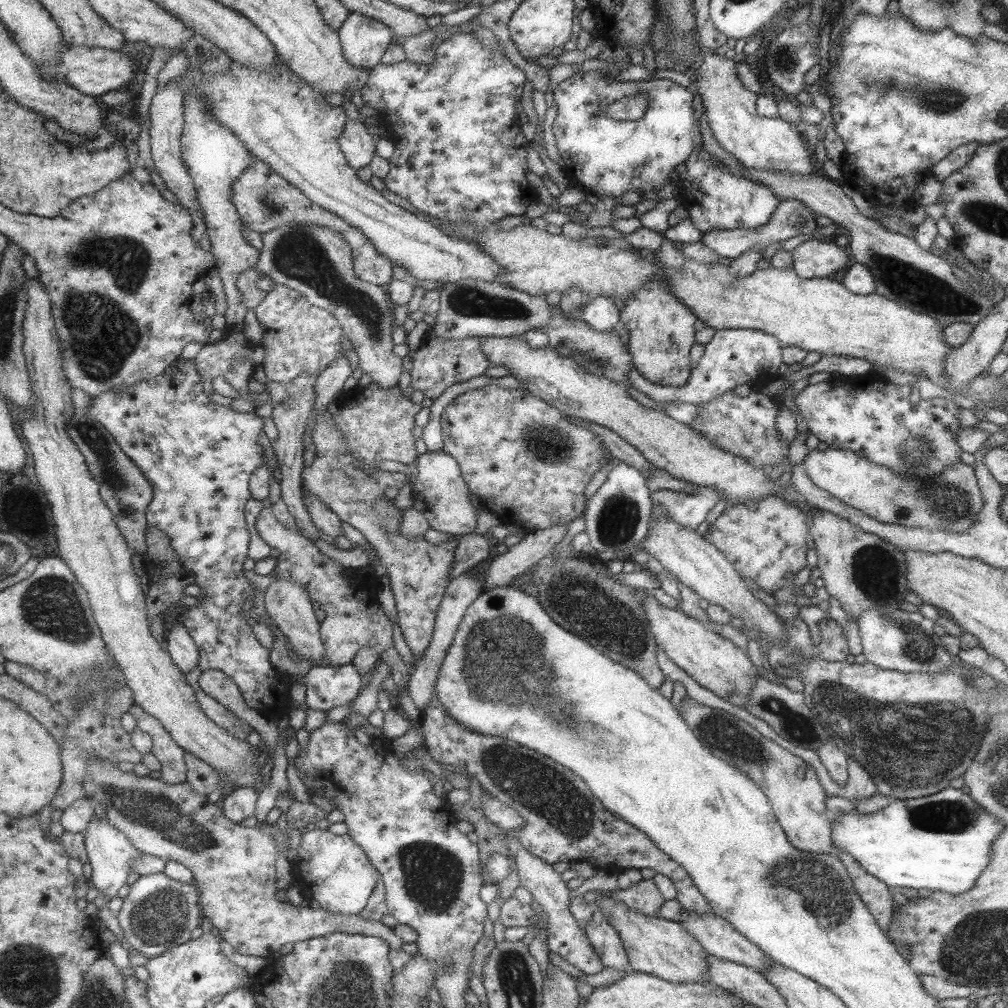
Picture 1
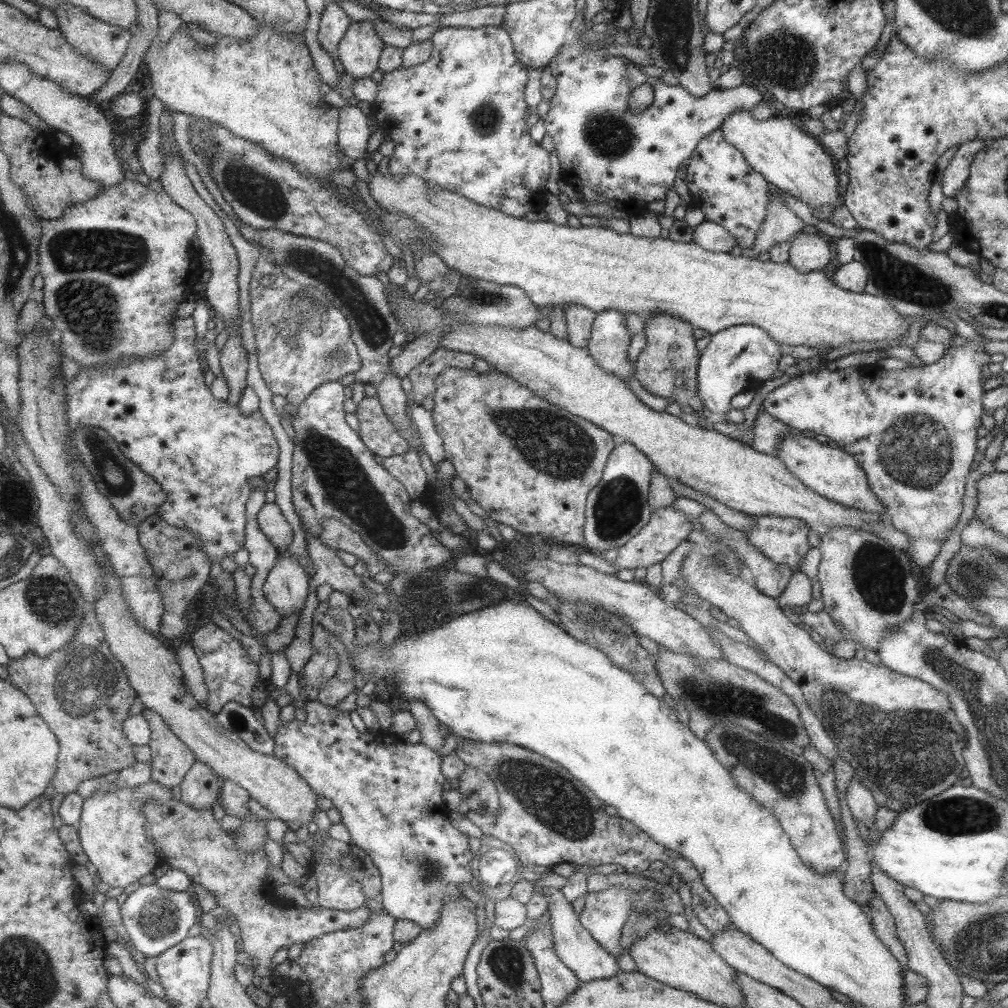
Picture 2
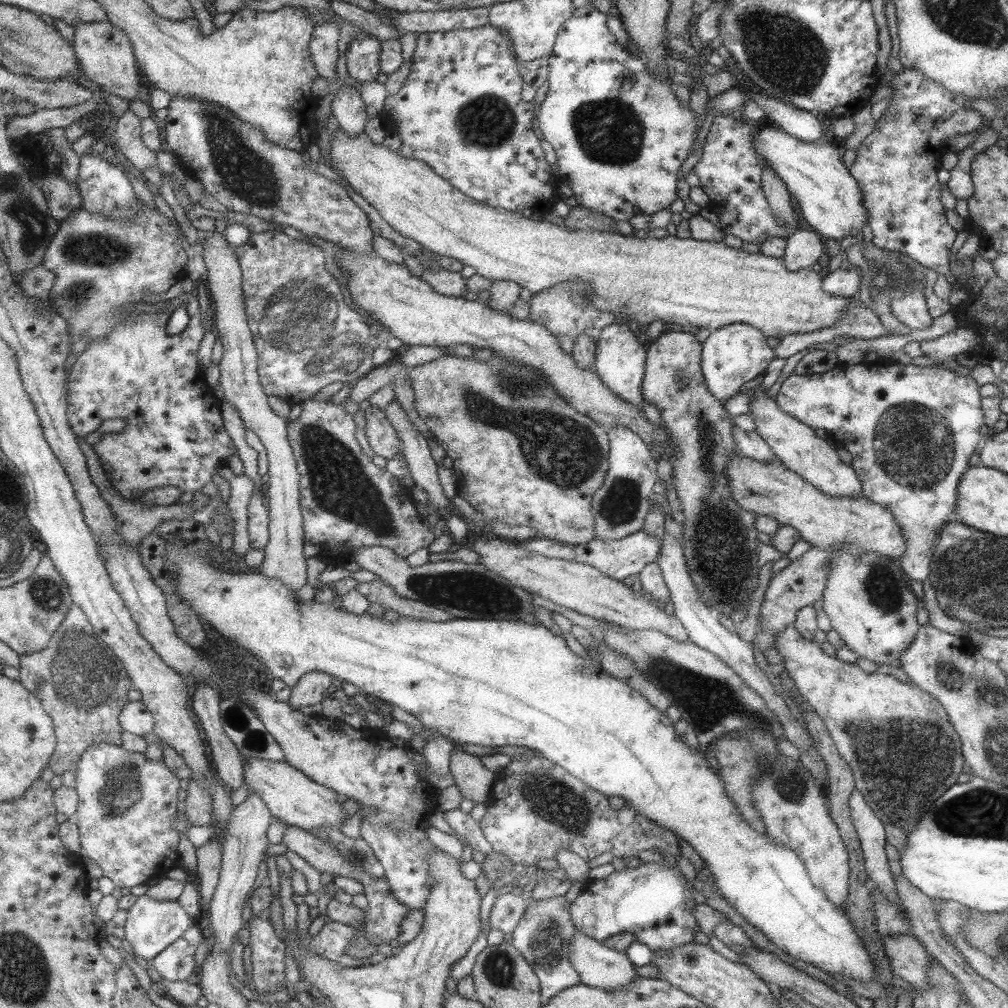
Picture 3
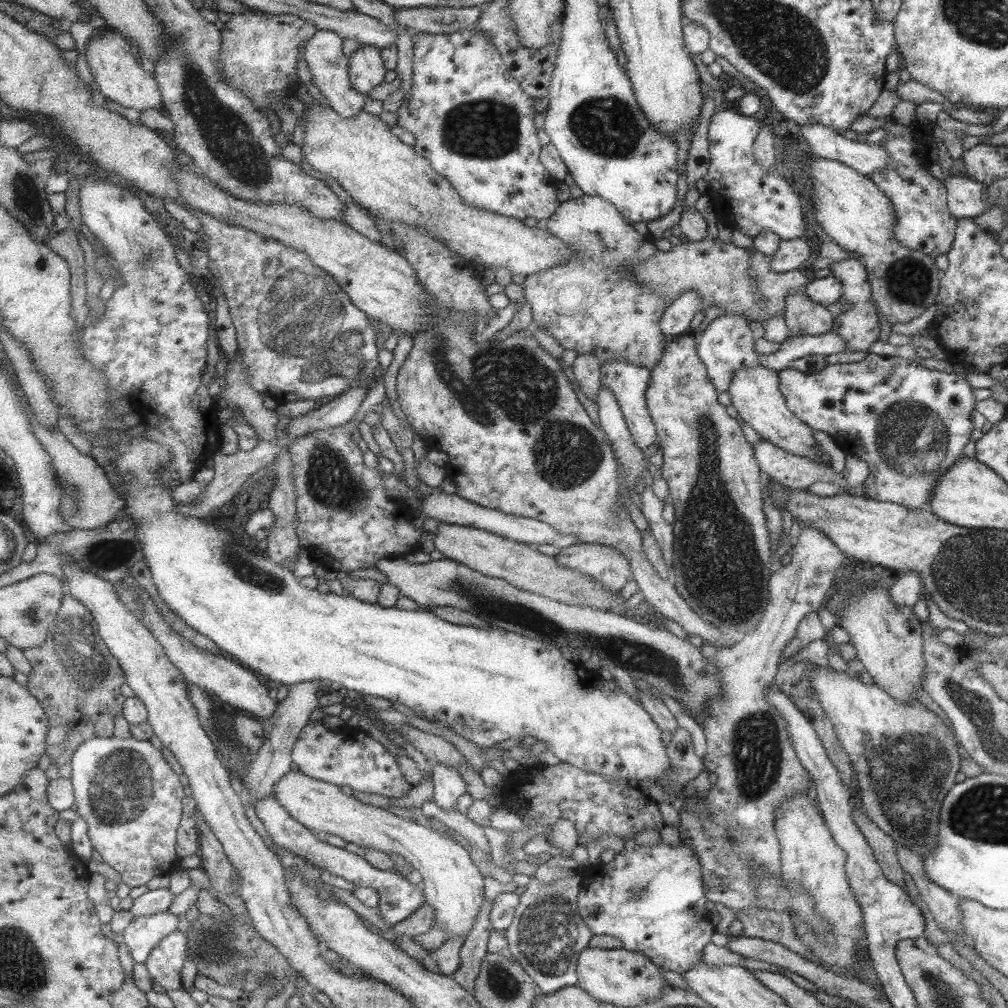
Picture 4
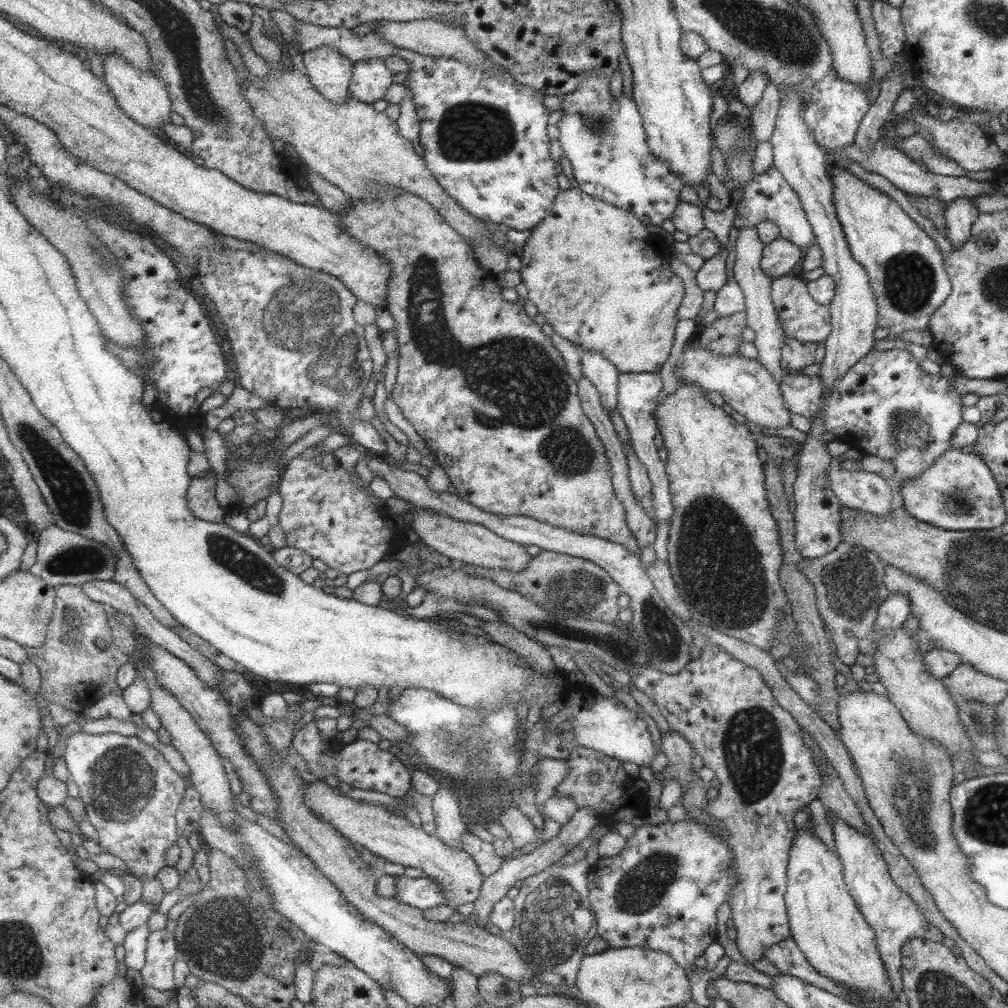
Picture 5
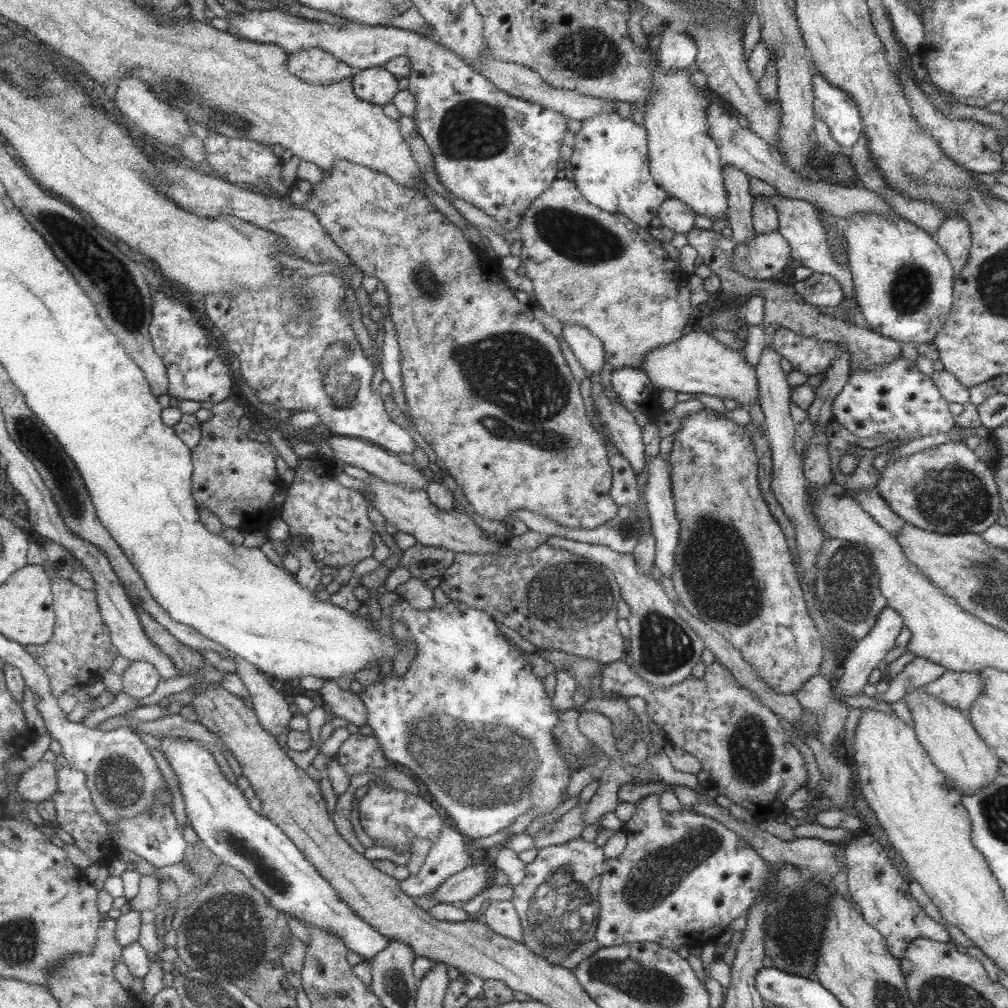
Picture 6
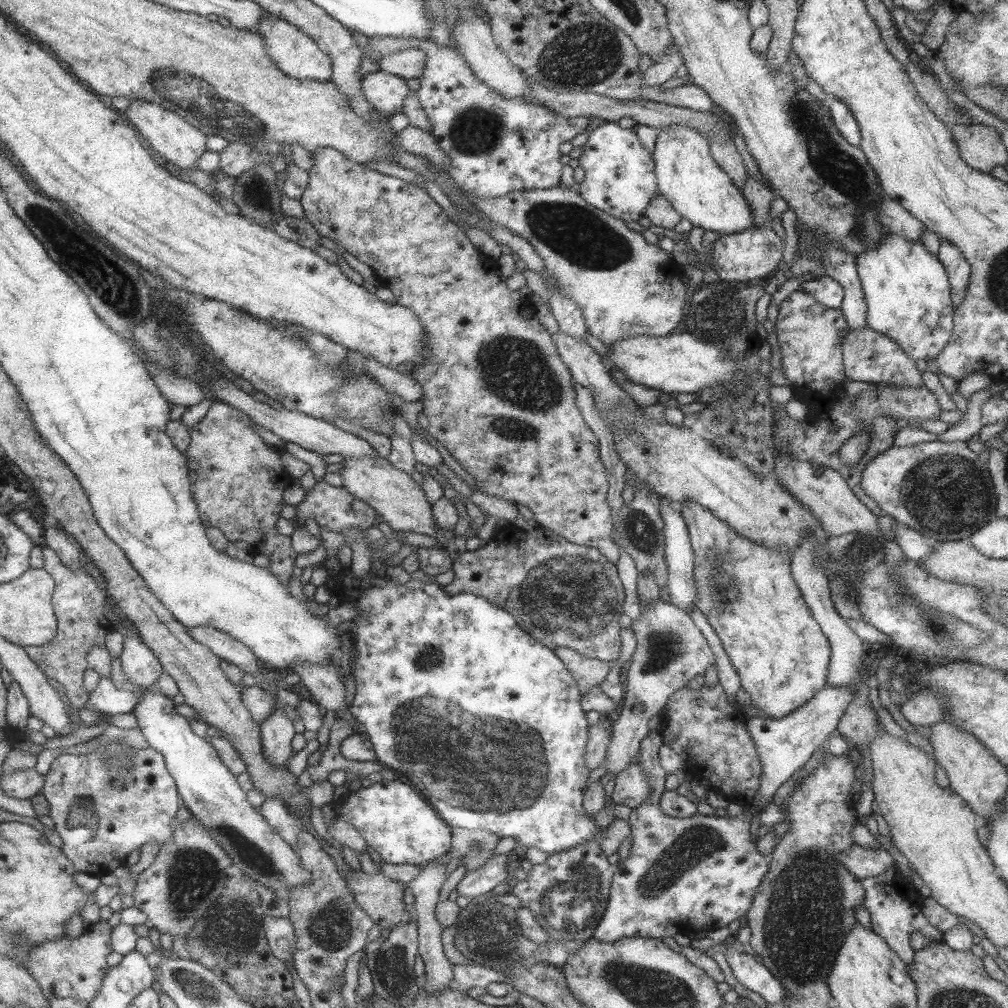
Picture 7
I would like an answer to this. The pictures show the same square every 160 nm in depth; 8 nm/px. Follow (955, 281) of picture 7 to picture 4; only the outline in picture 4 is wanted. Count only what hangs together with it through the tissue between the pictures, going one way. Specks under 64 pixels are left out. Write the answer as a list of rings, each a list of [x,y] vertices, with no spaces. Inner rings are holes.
[[[955,175],[947,176],[940,182],[947,188],[948,210],[957,220],[973,220],[986,211],[984,198],[988,191],[980,183]]]

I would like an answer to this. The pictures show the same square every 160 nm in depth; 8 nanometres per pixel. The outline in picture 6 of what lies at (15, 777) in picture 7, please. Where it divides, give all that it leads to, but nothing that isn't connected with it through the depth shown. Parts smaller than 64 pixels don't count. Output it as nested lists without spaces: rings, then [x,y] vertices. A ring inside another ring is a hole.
[[[40,762],[34,768],[27,769],[19,780],[19,792],[25,800],[37,805],[45,800],[49,800],[58,791],[57,770],[54,762]]]

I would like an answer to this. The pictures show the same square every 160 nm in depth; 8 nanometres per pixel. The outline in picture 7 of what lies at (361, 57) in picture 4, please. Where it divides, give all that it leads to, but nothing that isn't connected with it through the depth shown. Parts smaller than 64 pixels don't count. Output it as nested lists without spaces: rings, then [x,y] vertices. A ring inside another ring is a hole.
[[[383,71],[368,73],[361,79],[360,89],[364,99],[383,116],[401,113],[404,98],[410,91],[405,80]]]

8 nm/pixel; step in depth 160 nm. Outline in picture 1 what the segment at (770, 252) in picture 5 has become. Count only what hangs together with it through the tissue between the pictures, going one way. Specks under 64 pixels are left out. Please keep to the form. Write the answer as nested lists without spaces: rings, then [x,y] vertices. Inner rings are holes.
[[[813,239],[803,241],[792,251],[792,269],[801,278],[823,278],[839,272],[849,264],[845,248]]]

